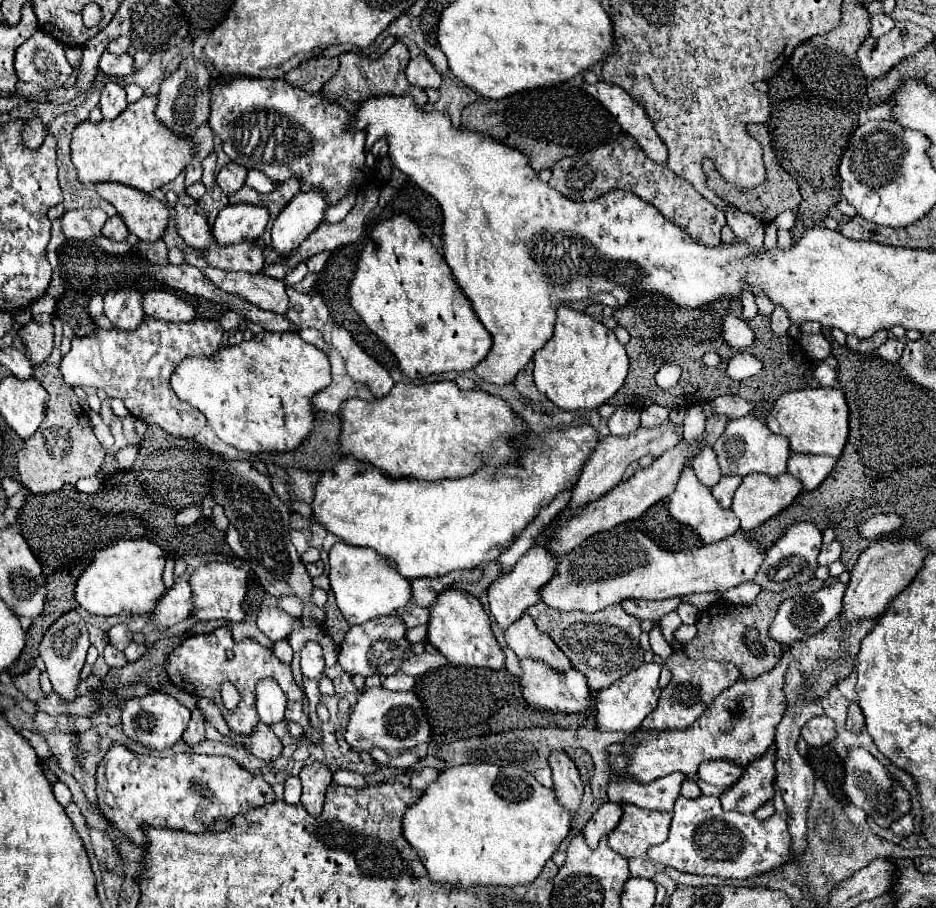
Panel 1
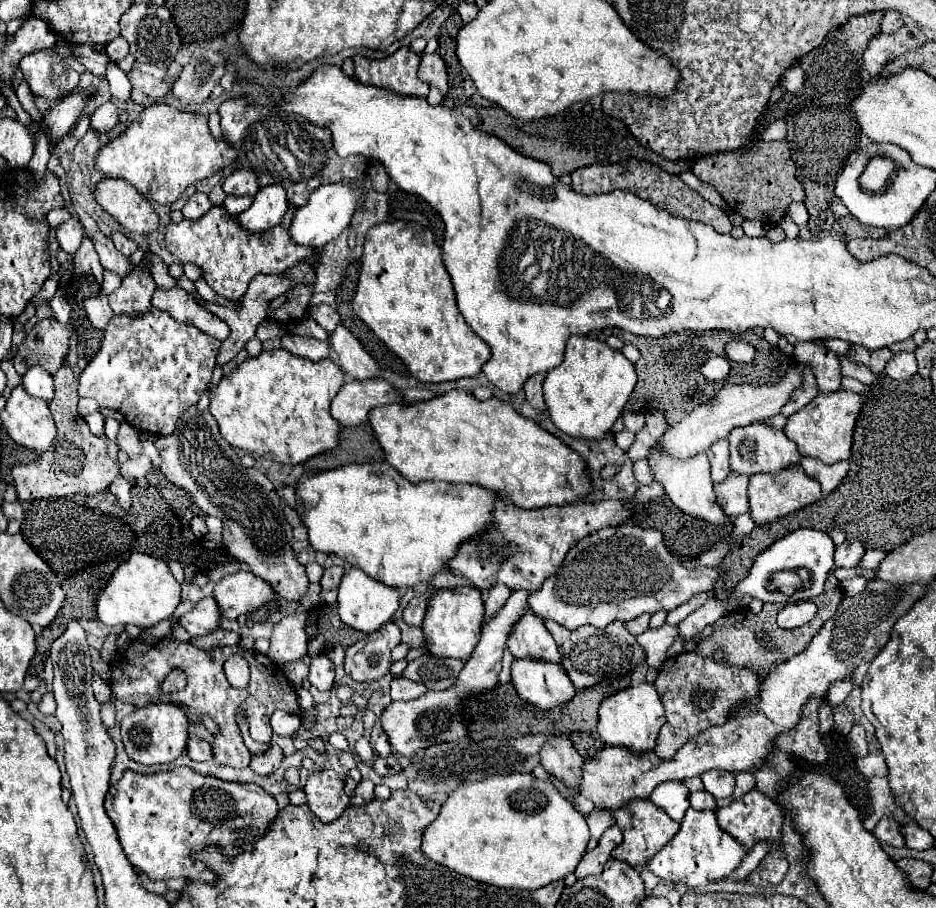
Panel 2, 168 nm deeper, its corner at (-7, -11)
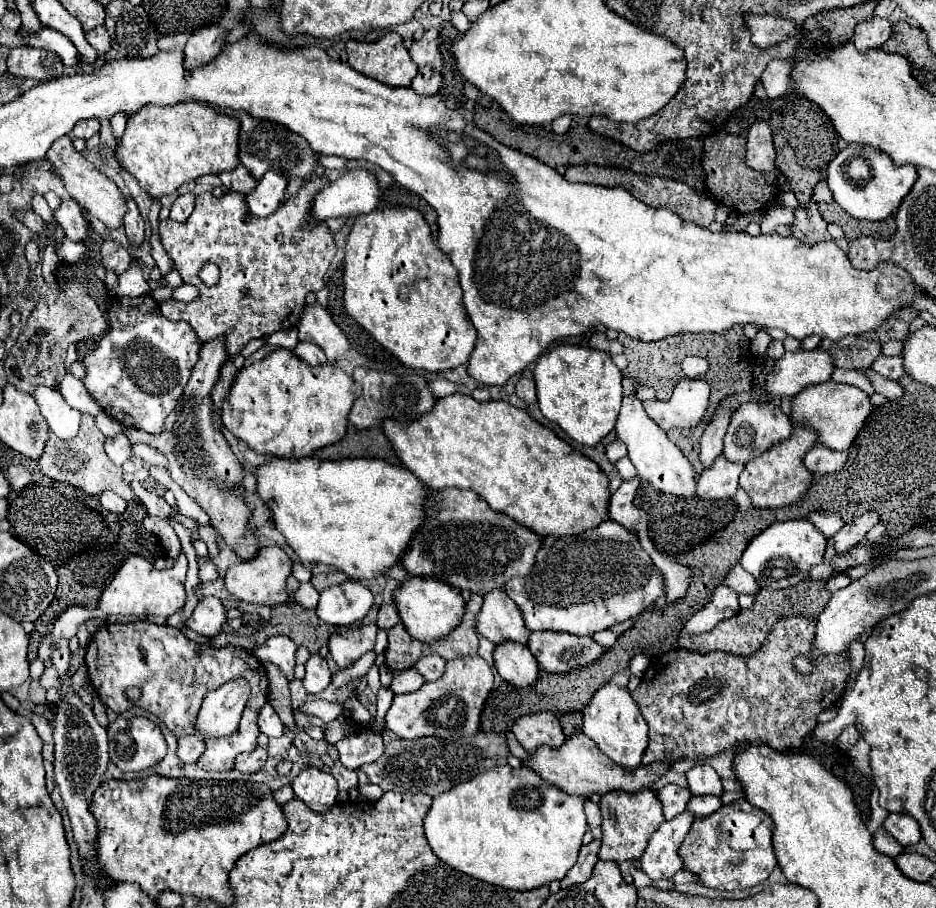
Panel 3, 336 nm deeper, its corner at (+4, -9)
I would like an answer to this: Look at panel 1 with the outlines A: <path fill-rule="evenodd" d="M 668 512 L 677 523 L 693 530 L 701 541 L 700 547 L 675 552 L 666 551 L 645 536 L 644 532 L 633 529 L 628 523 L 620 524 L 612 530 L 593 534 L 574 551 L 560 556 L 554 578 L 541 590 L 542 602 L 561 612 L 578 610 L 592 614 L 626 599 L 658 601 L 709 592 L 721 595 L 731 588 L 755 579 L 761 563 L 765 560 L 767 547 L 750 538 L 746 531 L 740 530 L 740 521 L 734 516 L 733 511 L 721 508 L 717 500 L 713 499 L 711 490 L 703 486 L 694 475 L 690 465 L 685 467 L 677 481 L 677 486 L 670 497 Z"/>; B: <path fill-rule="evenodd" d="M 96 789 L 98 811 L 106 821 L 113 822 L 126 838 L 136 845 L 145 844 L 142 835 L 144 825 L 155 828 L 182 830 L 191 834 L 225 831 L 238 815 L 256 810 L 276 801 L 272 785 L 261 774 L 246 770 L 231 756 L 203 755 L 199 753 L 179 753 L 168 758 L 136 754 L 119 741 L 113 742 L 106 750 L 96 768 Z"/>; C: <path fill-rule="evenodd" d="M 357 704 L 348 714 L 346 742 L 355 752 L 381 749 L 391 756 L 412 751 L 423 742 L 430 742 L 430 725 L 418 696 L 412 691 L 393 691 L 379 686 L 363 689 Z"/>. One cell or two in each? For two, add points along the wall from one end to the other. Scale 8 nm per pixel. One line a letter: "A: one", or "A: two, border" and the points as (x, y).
A: two, border (739, 530), (737, 529), (730, 535), (715, 542), (701, 545)
B: one
C: one

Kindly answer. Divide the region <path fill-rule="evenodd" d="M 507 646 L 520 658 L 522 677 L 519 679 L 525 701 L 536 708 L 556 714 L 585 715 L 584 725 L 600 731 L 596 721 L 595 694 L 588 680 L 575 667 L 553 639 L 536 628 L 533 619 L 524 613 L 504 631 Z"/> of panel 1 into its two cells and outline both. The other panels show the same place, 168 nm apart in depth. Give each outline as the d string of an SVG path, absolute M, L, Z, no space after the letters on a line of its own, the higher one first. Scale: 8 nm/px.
M524 613L514 624L504 631L507 646L520 659L530 659L545 663L546 667L557 672L572 670L573 663L558 648L553 639L536 628L533 619Z
M520 659L522 677L519 679L525 701L536 708L556 714L585 715L584 725L600 731L596 721L595 694L589 688L588 680L575 667L568 672L557 672L545 663L530 659Z

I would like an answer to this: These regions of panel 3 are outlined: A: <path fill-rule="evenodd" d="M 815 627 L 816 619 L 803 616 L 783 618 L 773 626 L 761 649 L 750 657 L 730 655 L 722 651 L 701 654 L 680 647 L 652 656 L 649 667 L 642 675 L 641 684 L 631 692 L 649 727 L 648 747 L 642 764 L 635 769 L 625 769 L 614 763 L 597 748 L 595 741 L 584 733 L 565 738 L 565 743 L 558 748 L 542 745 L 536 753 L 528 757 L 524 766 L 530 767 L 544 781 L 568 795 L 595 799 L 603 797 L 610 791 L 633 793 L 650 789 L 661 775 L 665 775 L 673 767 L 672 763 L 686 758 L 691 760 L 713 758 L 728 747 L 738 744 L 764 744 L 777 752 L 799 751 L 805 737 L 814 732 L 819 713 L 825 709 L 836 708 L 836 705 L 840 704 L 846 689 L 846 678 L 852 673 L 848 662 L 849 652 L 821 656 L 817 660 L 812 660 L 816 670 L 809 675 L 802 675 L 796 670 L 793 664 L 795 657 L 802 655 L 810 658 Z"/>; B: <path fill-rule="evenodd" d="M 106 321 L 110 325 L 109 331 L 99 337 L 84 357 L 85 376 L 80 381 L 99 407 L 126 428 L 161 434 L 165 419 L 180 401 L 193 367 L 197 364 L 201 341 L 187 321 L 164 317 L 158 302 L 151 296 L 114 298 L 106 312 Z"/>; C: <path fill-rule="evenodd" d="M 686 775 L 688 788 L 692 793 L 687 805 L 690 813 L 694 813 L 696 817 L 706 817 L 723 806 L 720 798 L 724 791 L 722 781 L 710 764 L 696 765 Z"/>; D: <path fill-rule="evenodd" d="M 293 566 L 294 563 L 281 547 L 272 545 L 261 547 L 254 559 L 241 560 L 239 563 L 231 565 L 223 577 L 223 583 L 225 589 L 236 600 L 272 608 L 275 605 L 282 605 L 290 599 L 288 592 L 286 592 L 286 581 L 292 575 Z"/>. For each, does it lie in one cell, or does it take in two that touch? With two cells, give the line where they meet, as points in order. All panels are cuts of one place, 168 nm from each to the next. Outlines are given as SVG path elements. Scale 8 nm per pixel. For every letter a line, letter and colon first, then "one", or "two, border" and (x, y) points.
A: two, border (671, 763), (668, 760), (661, 760), (650, 764), (642, 764)
B: one
C: two, border (692, 795), (714, 794), (719, 796)
D: one

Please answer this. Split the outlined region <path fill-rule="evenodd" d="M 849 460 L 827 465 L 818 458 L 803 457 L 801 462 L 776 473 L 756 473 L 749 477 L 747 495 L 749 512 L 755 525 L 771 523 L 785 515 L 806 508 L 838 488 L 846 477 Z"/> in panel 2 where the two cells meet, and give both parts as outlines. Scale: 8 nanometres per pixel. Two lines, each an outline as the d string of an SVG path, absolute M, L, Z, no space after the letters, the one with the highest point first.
M803 457L799 465L804 469L804 473L808 474L808 477L820 483L823 496L835 491L849 470L849 460L827 465L818 458Z
M799 464L776 473L756 473L749 477L747 486L749 512L755 525L771 523L785 515L806 508L823 498L820 483L804 473Z

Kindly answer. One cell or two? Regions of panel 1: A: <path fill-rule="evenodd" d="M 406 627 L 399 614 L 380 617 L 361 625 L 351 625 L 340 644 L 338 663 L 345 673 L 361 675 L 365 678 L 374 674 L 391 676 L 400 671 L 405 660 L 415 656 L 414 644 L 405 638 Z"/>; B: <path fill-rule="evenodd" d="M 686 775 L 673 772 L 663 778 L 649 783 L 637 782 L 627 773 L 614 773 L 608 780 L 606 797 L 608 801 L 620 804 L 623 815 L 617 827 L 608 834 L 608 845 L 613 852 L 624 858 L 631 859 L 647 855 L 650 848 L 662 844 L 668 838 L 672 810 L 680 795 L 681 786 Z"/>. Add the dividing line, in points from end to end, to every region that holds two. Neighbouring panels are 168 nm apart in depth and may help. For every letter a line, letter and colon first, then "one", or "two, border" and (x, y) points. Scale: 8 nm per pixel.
A: one
B: two, border (620, 805), (624, 802), (632, 803), (645, 809), (671, 811)

